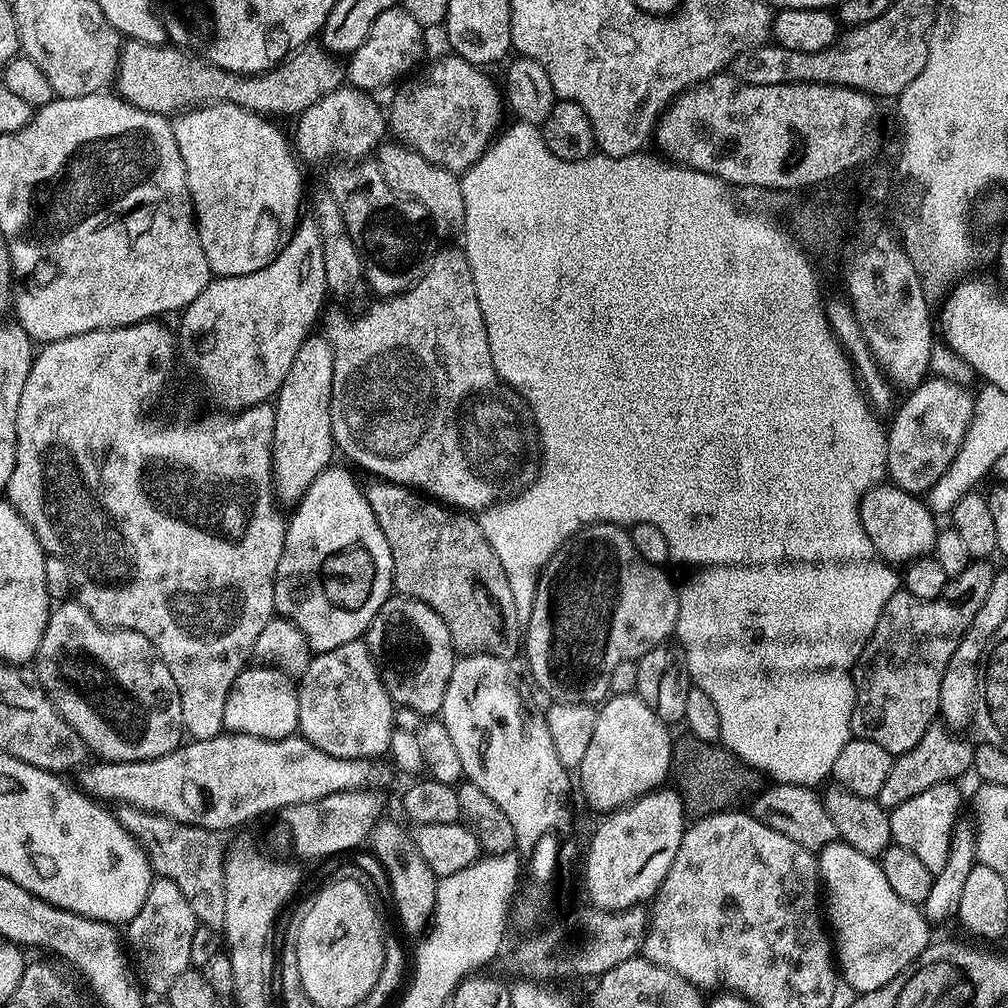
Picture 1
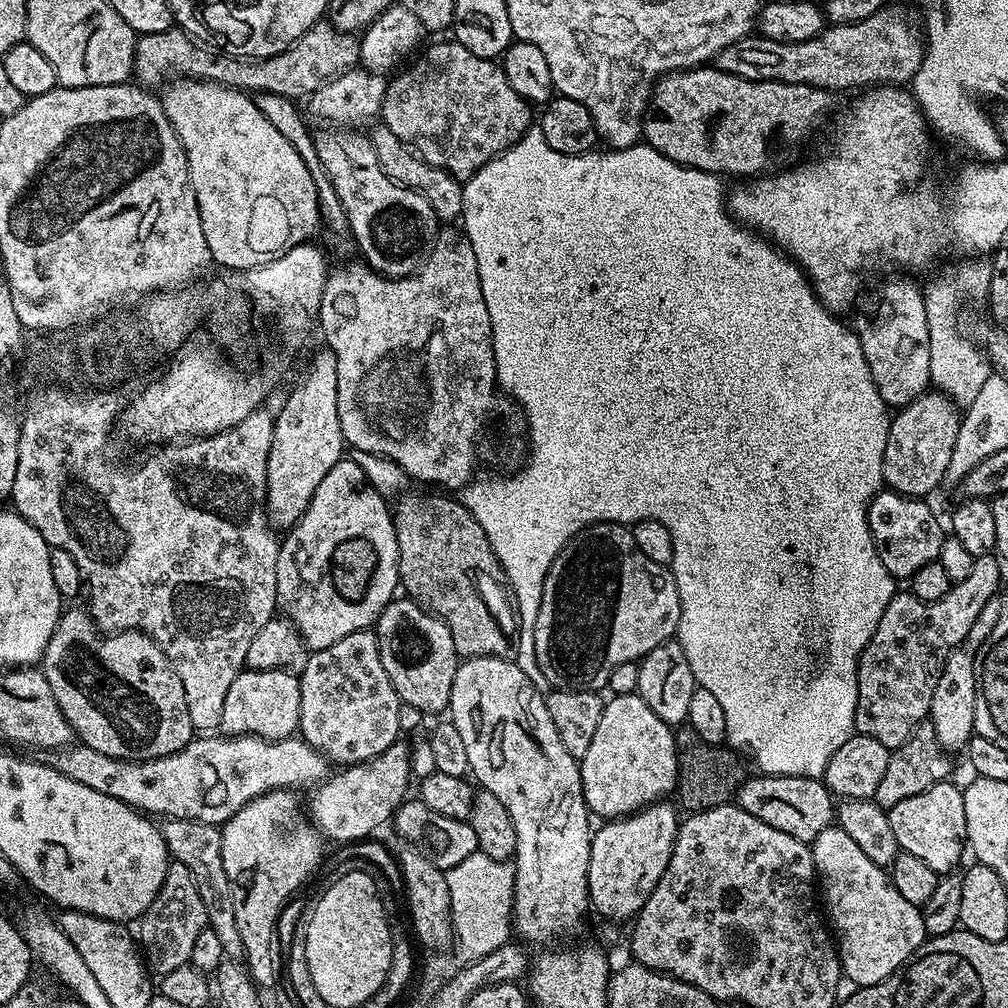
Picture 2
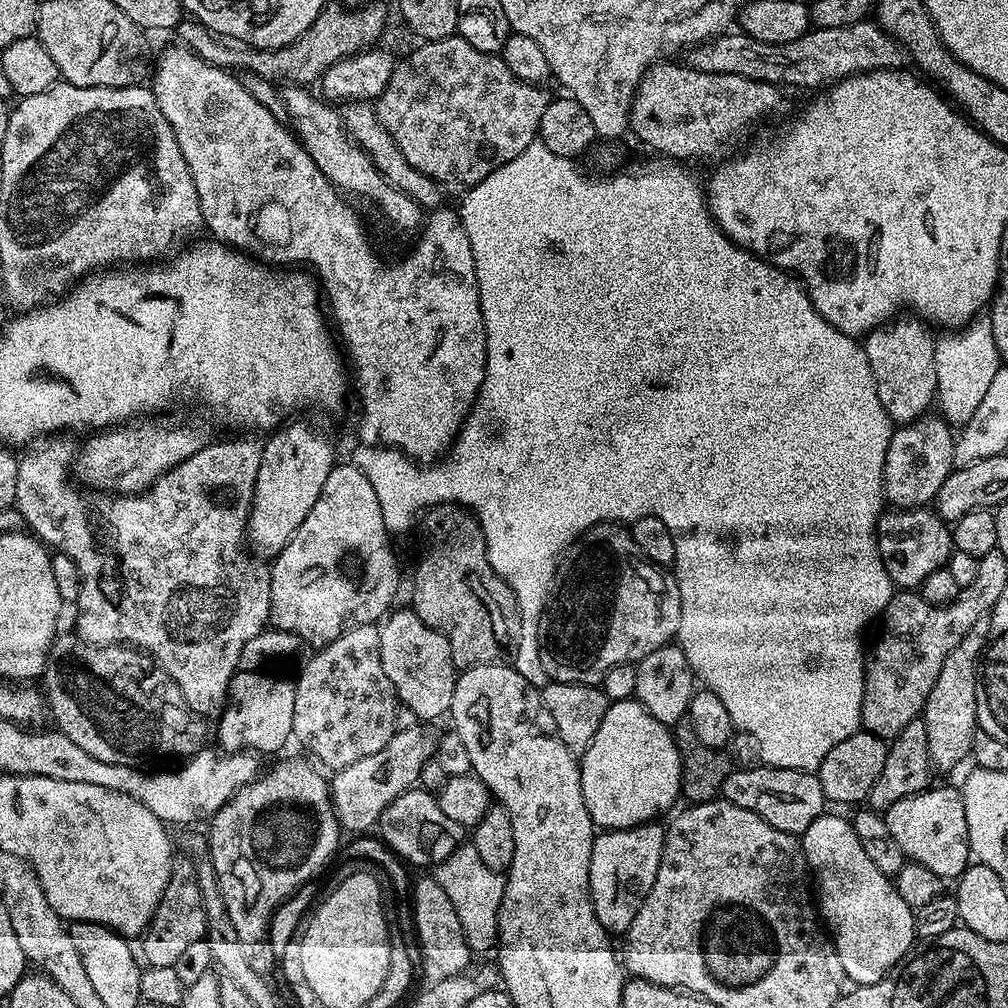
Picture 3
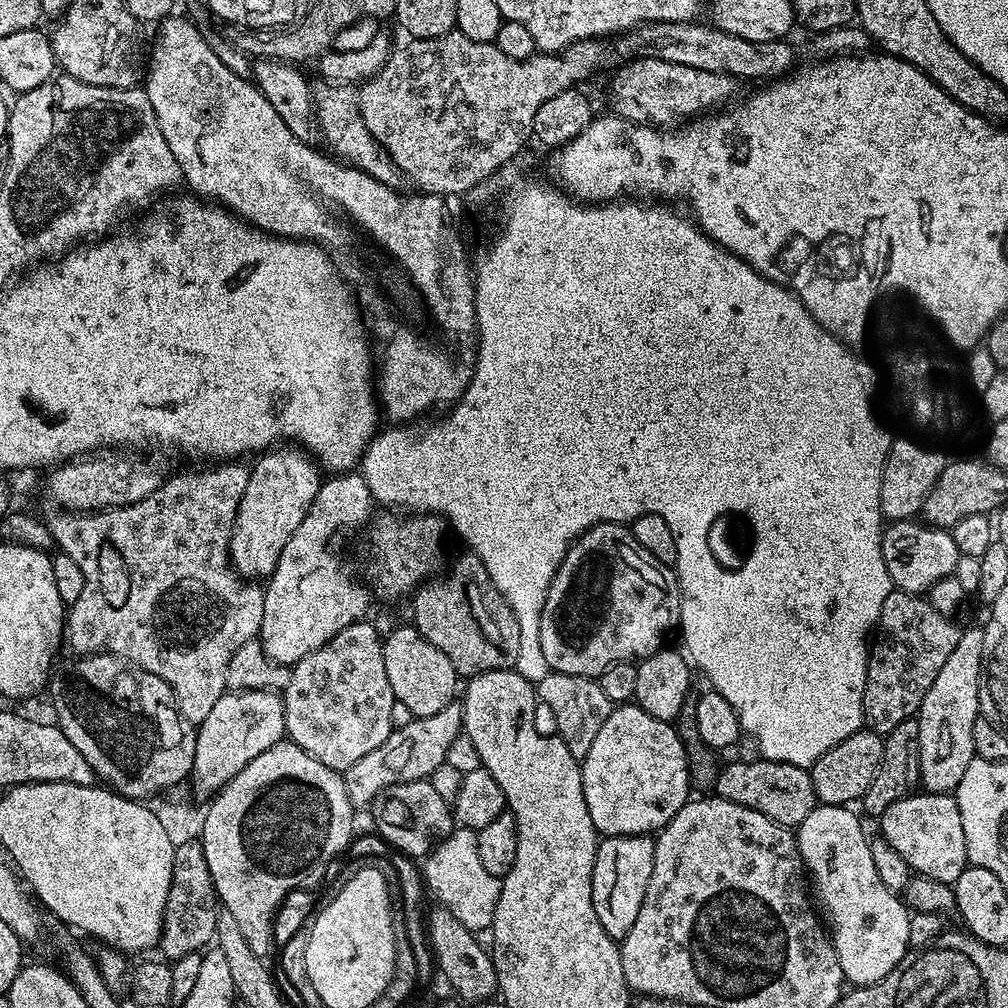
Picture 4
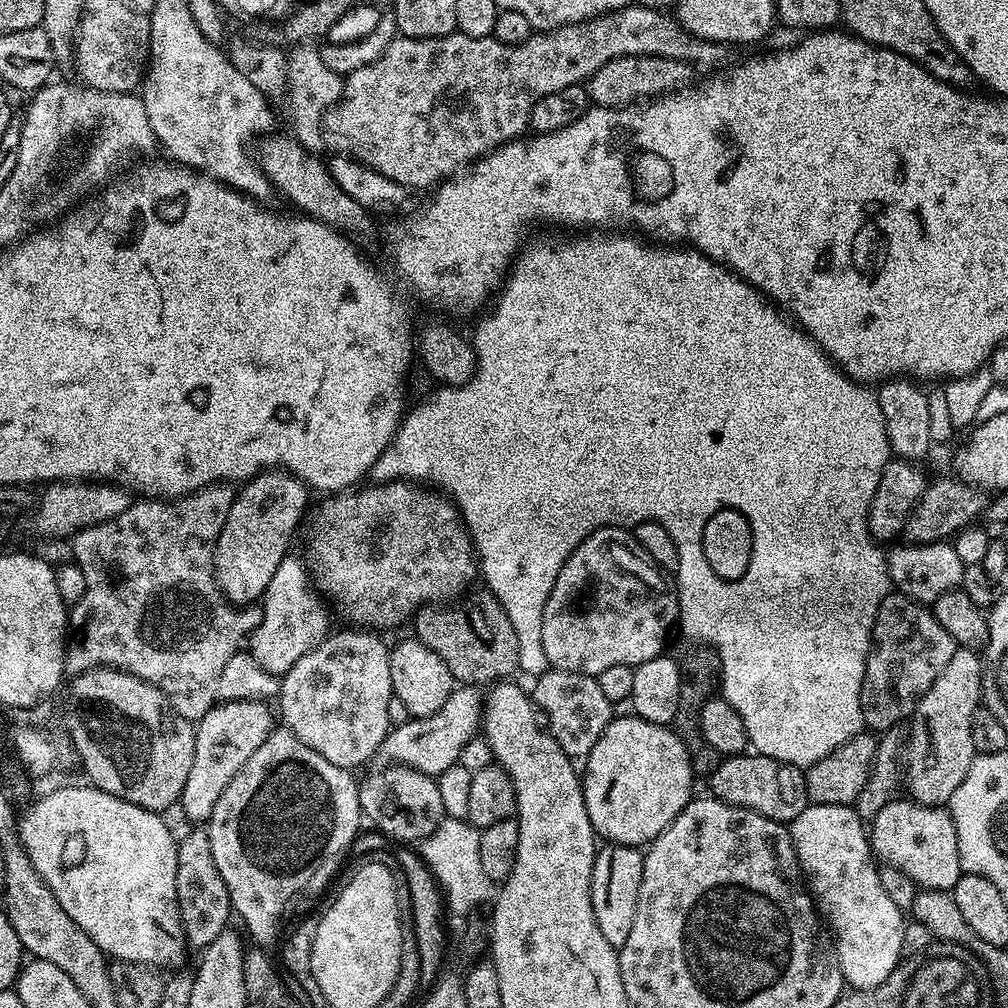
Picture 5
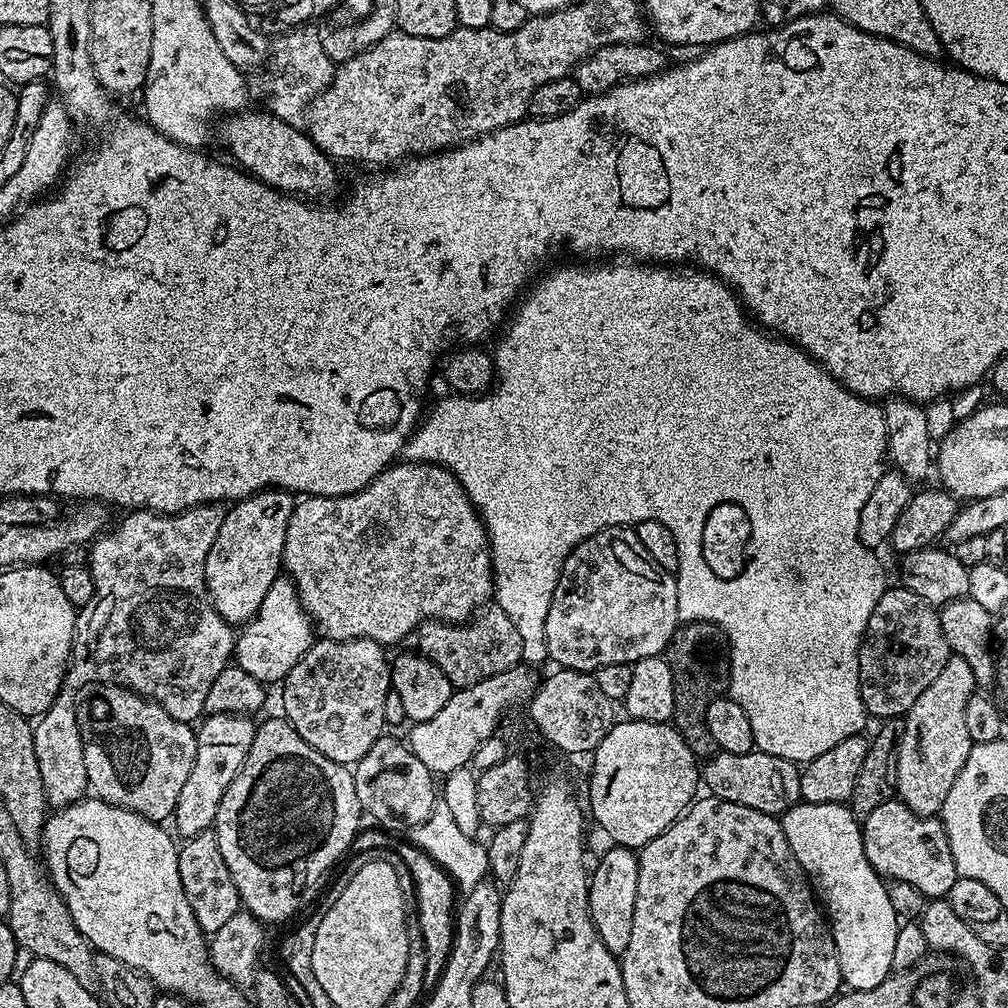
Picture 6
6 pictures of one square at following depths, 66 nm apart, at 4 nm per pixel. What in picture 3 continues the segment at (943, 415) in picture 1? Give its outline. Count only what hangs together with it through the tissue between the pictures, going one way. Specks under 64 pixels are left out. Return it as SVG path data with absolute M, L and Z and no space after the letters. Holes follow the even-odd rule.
M925 414L910 424L897 427L890 438L889 449L886 450L883 499L896 510L923 508L931 505L936 499L942 482L946 481L947 476L951 474L954 469L952 463L952 459L954 458L954 446L955 439L953 429L949 427L947 421L941 419L939 415Z

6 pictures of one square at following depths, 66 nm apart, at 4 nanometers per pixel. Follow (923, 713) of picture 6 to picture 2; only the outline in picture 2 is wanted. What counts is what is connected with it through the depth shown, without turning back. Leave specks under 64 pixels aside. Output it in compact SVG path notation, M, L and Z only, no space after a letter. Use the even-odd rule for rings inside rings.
M999 599L986 602L986 606L982 606L977 620L974 621L974 626L970 626L970 634L966 634L966 638L962 638L962 642L946 658L944 669L938 678L938 686L934 686L930 719L940 747L945 750L953 750L952 748L963 749L974 734L976 726L974 722L976 682L978 679L978 660L976 655L979 653L980 647L986 642L986 638L990 638L990 630L994 630L994 626L998 622L999 613Z

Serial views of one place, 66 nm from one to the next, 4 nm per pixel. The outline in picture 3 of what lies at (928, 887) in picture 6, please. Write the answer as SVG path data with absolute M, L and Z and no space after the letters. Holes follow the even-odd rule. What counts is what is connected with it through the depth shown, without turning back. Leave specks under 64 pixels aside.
M929 786L923 792L912 793L901 801L895 802L883 813L894 842L913 864L934 870L945 881L955 881L964 873L970 863L968 831L966 830L966 806L959 787L935 788Z

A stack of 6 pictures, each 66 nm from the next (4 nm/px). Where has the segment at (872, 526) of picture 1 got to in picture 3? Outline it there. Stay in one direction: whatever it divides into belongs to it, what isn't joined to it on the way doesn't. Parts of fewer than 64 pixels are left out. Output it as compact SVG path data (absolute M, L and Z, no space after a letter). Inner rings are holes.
M927 507L885 511L876 524L876 538L882 566L892 580L893 585L900 590L919 589L921 582L930 574L934 574L934 570L947 565L948 559L952 557L954 551L951 527L943 522L935 511L929 510Z

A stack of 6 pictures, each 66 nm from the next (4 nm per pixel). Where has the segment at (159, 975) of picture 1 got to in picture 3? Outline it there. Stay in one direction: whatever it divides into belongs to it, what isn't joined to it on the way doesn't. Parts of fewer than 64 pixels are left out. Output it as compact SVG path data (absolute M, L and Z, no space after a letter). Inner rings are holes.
M188 858L177 859L172 865L172 877L152 915L152 922L142 936L147 963L154 967L174 967L185 949L194 942L205 939L207 931L208 919L193 863Z

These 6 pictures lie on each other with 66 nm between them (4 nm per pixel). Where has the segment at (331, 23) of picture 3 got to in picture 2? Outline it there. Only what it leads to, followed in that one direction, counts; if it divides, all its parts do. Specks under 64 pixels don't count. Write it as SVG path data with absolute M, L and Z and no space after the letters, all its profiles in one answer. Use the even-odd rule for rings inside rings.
M327 22L314 25L287 50L264 60L227 55L215 56L210 49L199 48L179 26L173 26L165 32L149 32L137 39L135 67L177 68L180 72L189 72L192 75L189 77L199 78L204 82L227 84L229 88L239 88L249 94L269 92L289 98L308 98L328 81L355 69L361 63L360 40L353 33L340 32Z

